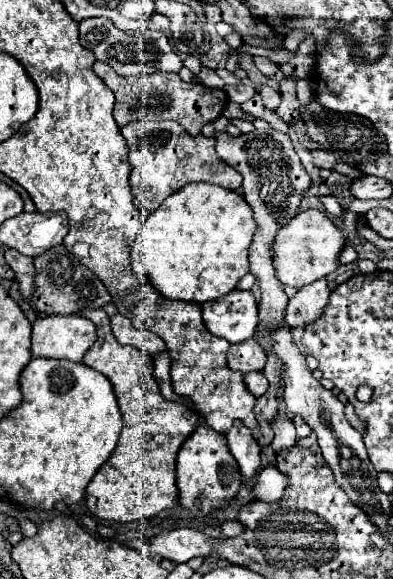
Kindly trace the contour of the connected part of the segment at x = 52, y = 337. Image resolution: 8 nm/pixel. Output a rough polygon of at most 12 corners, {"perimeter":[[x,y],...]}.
{"perimeter":[[79,314],[37,318],[31,354],[81,362],[95,324]]}

